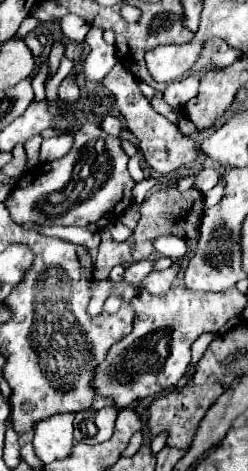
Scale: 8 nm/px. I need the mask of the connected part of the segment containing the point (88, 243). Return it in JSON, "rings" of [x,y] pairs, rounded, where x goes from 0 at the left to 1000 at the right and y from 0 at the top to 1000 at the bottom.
{"rings":[[[222,480],[222,484],[165,484],[157,488],[165,497],[190,497],[190,501],[230,501],[230,505],[254,505],[254,510],[278,510],[294,518],[327,518],[343,527],[391,527],[399,522],[399,497],[383,493],[359,493],[359,488],[335,488],[335,484],[246,484],[246,480]]]}

